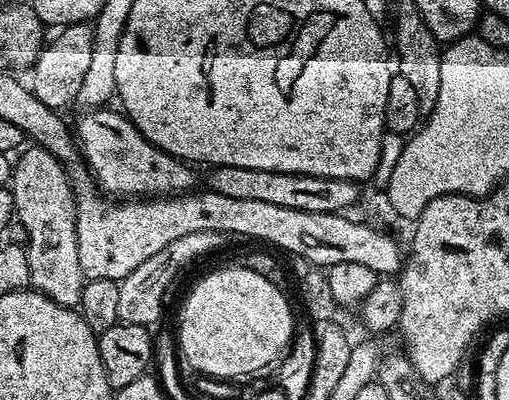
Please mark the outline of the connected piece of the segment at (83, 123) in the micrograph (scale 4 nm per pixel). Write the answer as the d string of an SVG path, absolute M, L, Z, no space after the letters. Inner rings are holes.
M111 107L93 108L83 113L77 124L74 124L74 136L80 146L82 159L88 165L93 181L101 193L112 198L171 198L177 194L188 194L197 187L196 176L187 163L163 152L154 146L134 125L128 121L123 111L111 112Z

